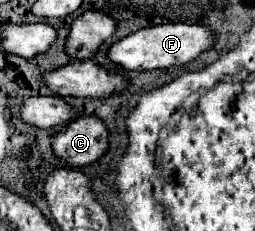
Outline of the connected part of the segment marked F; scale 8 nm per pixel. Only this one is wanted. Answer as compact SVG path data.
M159 24L151 28L141 28L119 42L111 44L107 50L107 58L121 66L123 70L155 70L155 68L169 68L169 66L183 66L197 58L203 50L213 46L213 32L205 26L195 24Z

